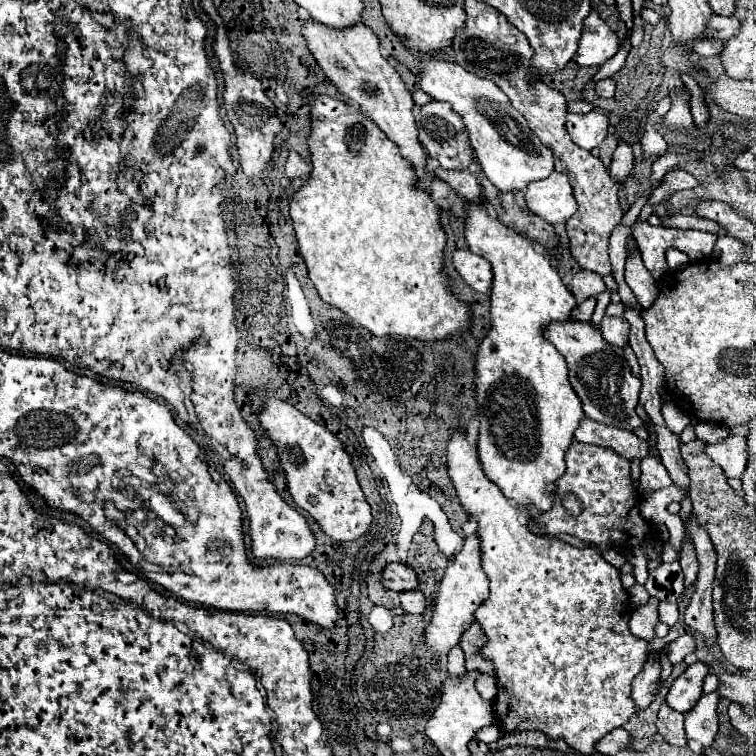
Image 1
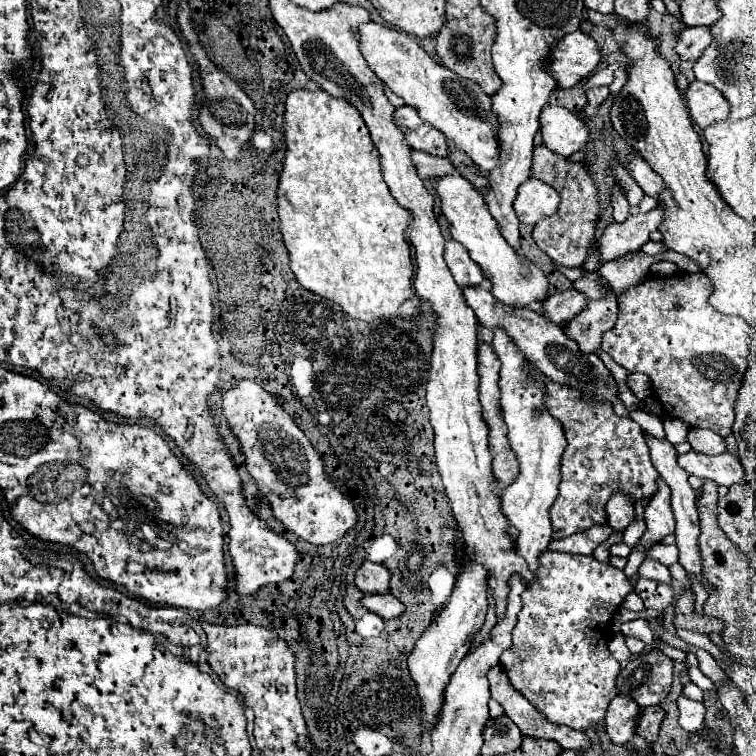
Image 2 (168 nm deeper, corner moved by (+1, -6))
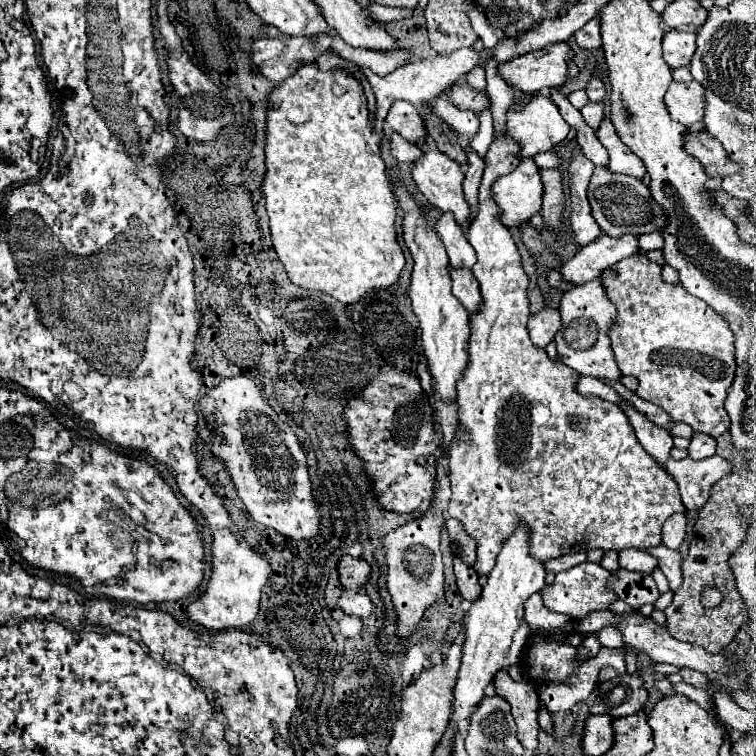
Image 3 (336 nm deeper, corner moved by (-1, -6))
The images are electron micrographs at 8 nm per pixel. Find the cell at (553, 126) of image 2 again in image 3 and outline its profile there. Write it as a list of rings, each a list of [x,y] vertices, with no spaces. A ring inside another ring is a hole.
[[[533,93],[525,105],[511,105],[507,111],[507,137],[519,143],[521,147],[517,153],[519,161],[525,157],[537,155],[541,151],[551,151],[555,145],[559,145],[567,137],[569,129],[571,127],[561,117],[557,105],[541,93]]]

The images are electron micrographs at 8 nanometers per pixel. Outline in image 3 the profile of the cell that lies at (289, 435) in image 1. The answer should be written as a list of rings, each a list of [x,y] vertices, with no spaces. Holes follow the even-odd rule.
[[[239,375],[231,379],[223,379],[217,387],[213,387],[205,399],[201,401],[207,417],[211,417],[211,427],[215,431],[215,439],[211,445],[211,453],[215,459],[225,463],[227,475],[231,477],[239,499],[243,501],[247,513],[261,525],[273,527],[281,535],[289,539],[315,539],[319,533],[319,505],[311,497],[311,481],[307,473],[305,453],[295,437],[295,433],[279,421],[277,413],[263,401],[253,379]]]

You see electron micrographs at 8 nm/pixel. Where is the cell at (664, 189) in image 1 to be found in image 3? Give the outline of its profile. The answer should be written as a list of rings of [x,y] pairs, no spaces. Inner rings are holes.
[[[605,117],[599,125],[599,129],[595,131],[595,135],[609,153],[609,169],[613,173],[625,173],[625,175],[643,179],[643,175],[647,171],[643,161],[619,139],[619,135],[615,135],[615,127],[613,127],[611,119]]]

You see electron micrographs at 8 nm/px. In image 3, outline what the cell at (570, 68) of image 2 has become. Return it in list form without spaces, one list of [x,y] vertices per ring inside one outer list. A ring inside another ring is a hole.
[[[555,43],[543,51],[497,65],[499,77],[525,93],[561,87],[567,79],[567,61],[573,57],[569,43]]]

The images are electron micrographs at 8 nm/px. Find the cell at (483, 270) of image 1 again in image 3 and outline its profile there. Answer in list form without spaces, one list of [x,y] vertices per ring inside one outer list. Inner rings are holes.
[[[441,213],[439,221],[435,225],[435,231],[445,245],[451,267],[471,269],[475,265],[475,251],[471,251],[471,245],[467,243],[467,237],[463,235],[461,227],[457,225],[457,221],[451,213]]]

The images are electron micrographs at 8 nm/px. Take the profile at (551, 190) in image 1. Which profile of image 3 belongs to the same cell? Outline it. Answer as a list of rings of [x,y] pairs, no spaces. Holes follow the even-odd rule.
[[[523,159],[515,171],[495,179],[491,185],[491,199],[499,207],[497,217],[505,227],[531,219],[541,209],[541,193],[543,183],[533,159]]]

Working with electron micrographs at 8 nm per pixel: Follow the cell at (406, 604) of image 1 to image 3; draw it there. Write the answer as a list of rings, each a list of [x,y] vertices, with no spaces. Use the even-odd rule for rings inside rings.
[[[343,591],[341,597],[337,599],[337,607],[347,613],[347,615],[357,615],[361,619],[367,619],[373,611],[373,603],[369,601],[369,597],[361,591],[353,593],[353,591]]]

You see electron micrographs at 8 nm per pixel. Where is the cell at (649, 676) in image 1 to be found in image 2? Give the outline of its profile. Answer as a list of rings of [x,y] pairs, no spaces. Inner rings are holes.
[[[617,695],[613,699],[605,717],[605,727],[613,743],[629,743],[633,739],[641,711],[643,707],[631,695]]]

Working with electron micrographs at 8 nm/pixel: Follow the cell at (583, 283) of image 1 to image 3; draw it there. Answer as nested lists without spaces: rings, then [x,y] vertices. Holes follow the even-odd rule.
[[[551,307],[539,311],[529,319],[527,331],[533,345],[539,349],[545,349],[553,341],[553,335],[559,331],[559,311]]]

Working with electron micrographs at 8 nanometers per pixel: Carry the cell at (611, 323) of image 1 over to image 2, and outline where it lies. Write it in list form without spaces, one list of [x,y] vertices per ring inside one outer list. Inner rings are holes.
[[[677,273],[671,277],[647,277],[637,287],[631,287],[619,297],[619,319],[613,329],[603,333],[601,349],[623,365],[631,373],[645,373],[651,379],[653,393],[661,401],[667,415],[687,421],[691,427],[705,427],[721,437],[731,433],[735,421],[735,403],[743,385],[751,341],[755,337],[753,327],[743,317],[723,315],[711,307],[709,297],[713,285],[703,273]]]

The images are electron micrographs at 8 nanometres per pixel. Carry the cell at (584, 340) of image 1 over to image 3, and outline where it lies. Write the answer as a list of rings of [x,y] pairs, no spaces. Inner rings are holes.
[[[449,267],[451,275],[451,291],[461,301],[461,305],[471,313],[479,305],[479,283],[475,283],[475,275],[469,269],[453,269]]]

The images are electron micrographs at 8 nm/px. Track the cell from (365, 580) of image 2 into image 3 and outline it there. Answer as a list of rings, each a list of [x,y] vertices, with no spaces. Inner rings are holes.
[[[343,555],[337,563],[337,571],[339,571],[339,583],[345,589],[359,591],[361,585],[367,581],[371,567],[363,559],[353,559],[349,555]]]

